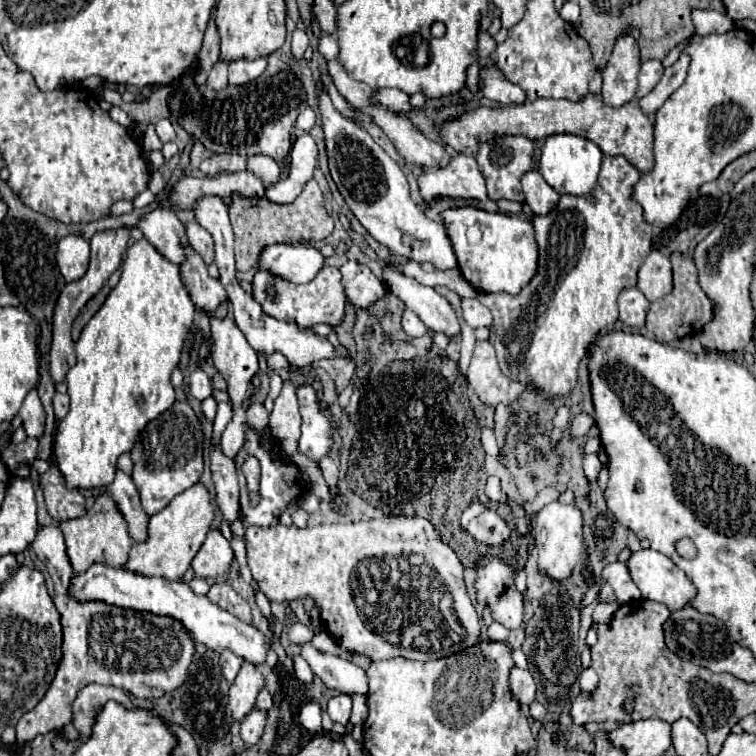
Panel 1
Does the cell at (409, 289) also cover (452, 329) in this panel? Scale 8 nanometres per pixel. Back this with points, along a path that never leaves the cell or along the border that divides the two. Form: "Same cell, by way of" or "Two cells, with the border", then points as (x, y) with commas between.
Same cell, by way of (441, 308), (452, 325)

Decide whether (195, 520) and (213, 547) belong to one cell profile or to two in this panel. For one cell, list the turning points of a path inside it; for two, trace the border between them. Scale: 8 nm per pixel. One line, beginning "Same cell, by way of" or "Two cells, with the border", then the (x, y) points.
Two cells, with the border (190, 567), (191, 561), (205, 542), (207, 533), (213, 528)

